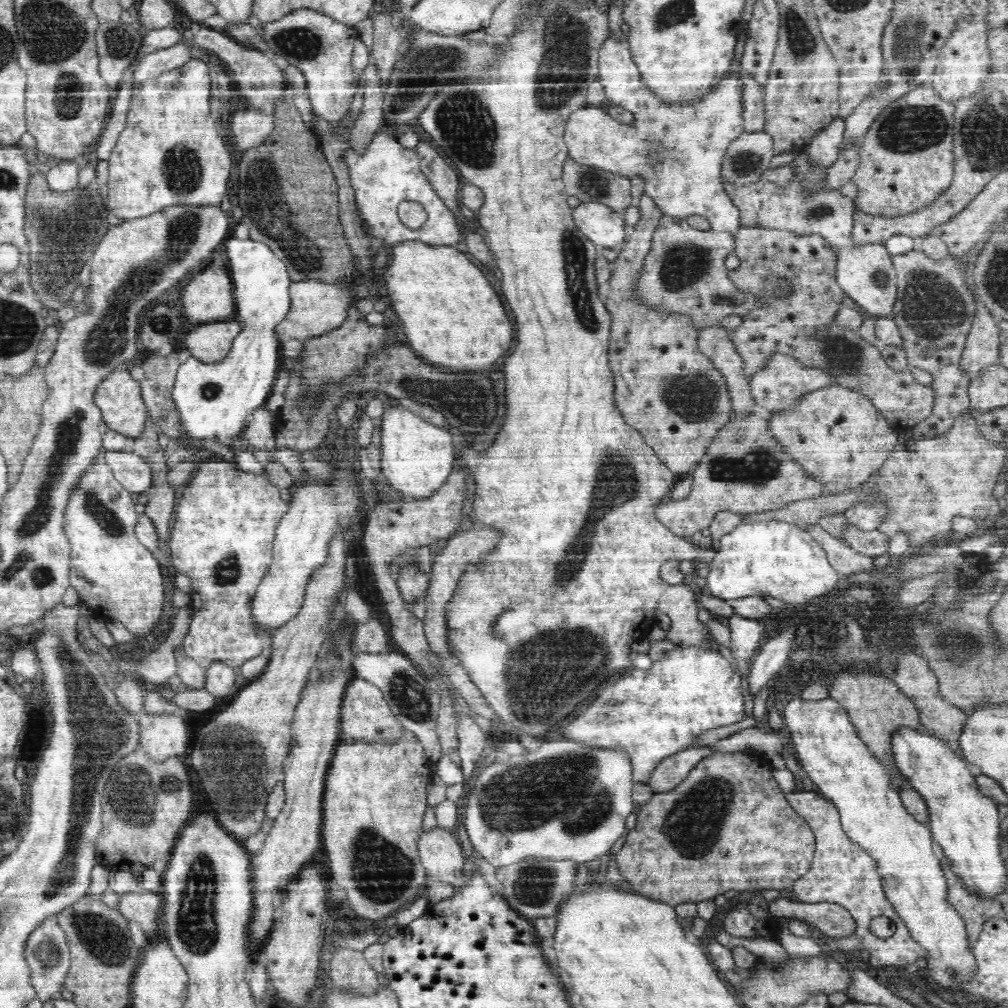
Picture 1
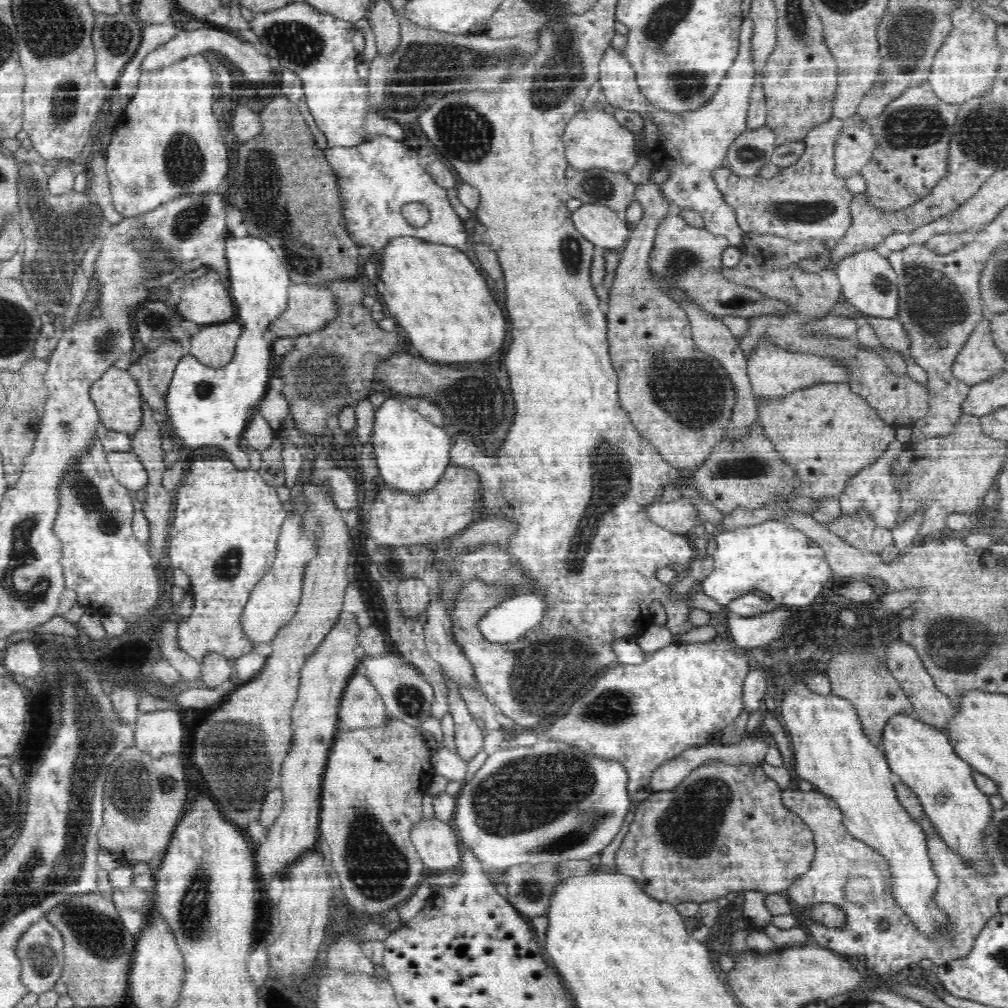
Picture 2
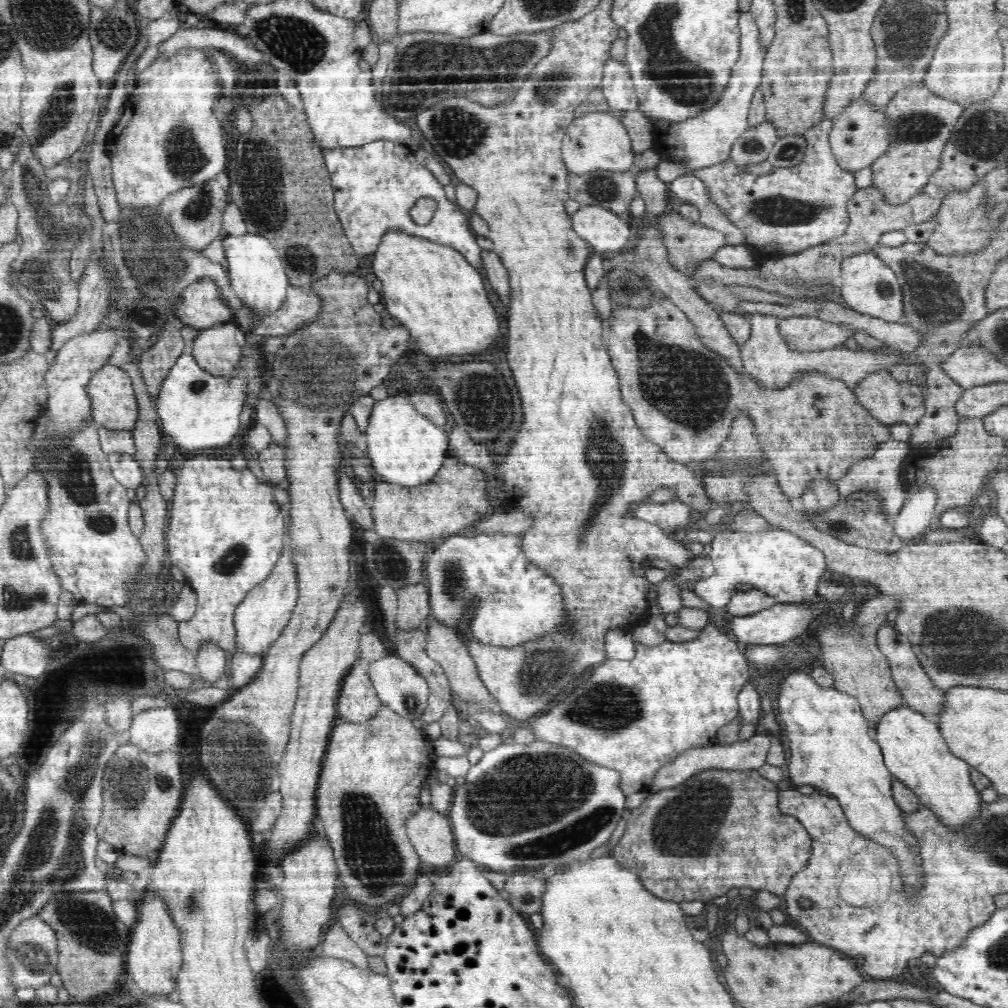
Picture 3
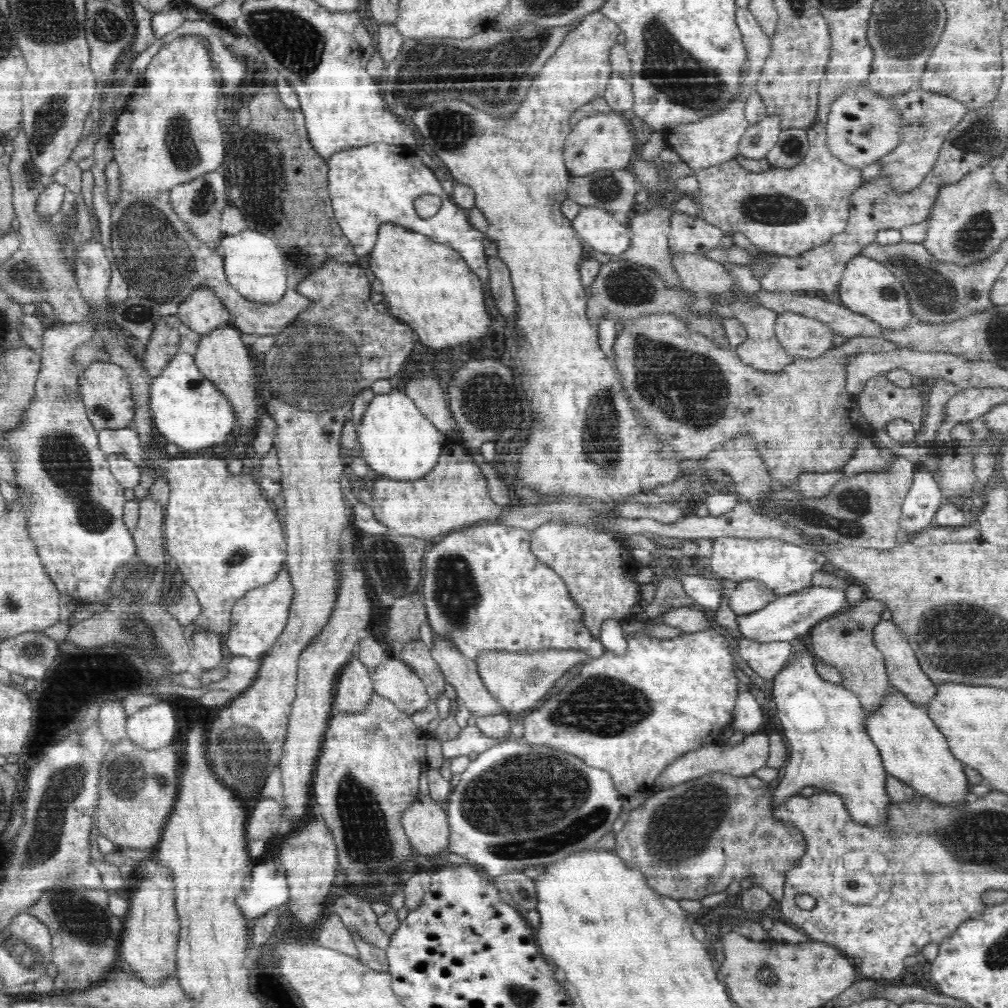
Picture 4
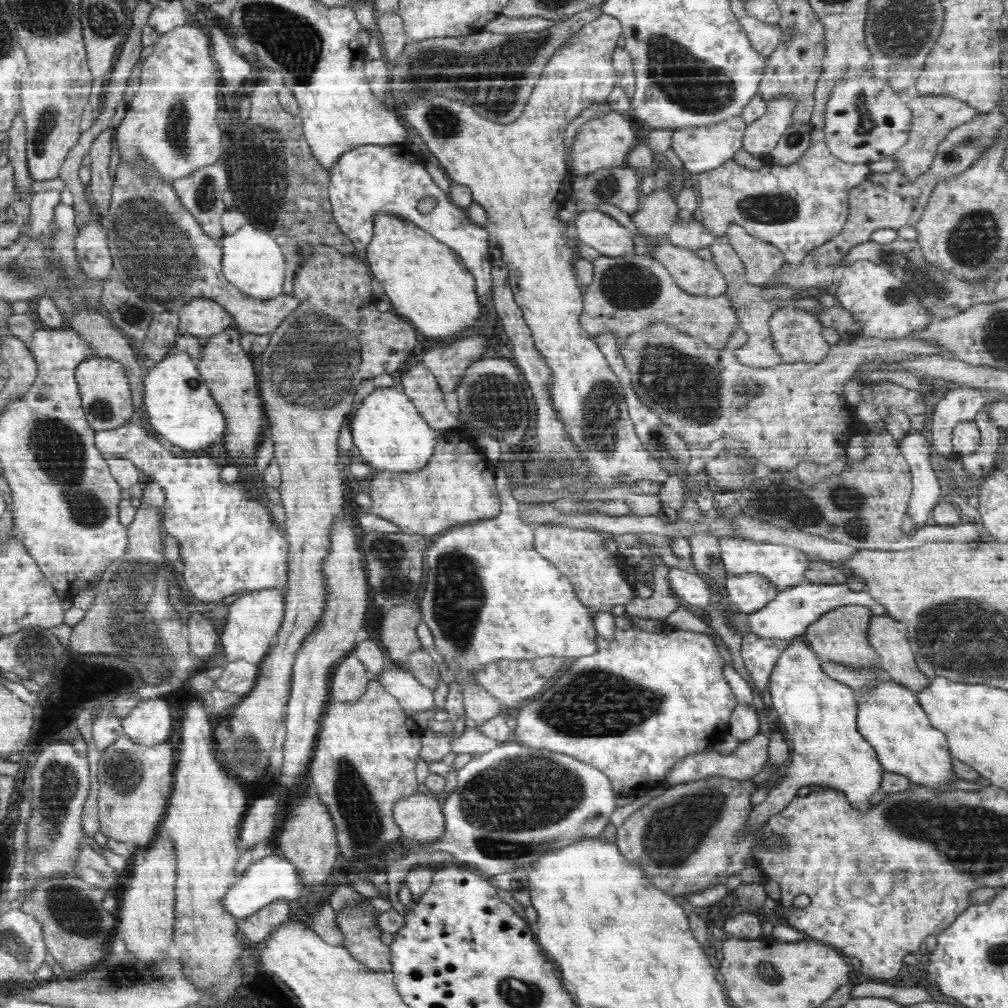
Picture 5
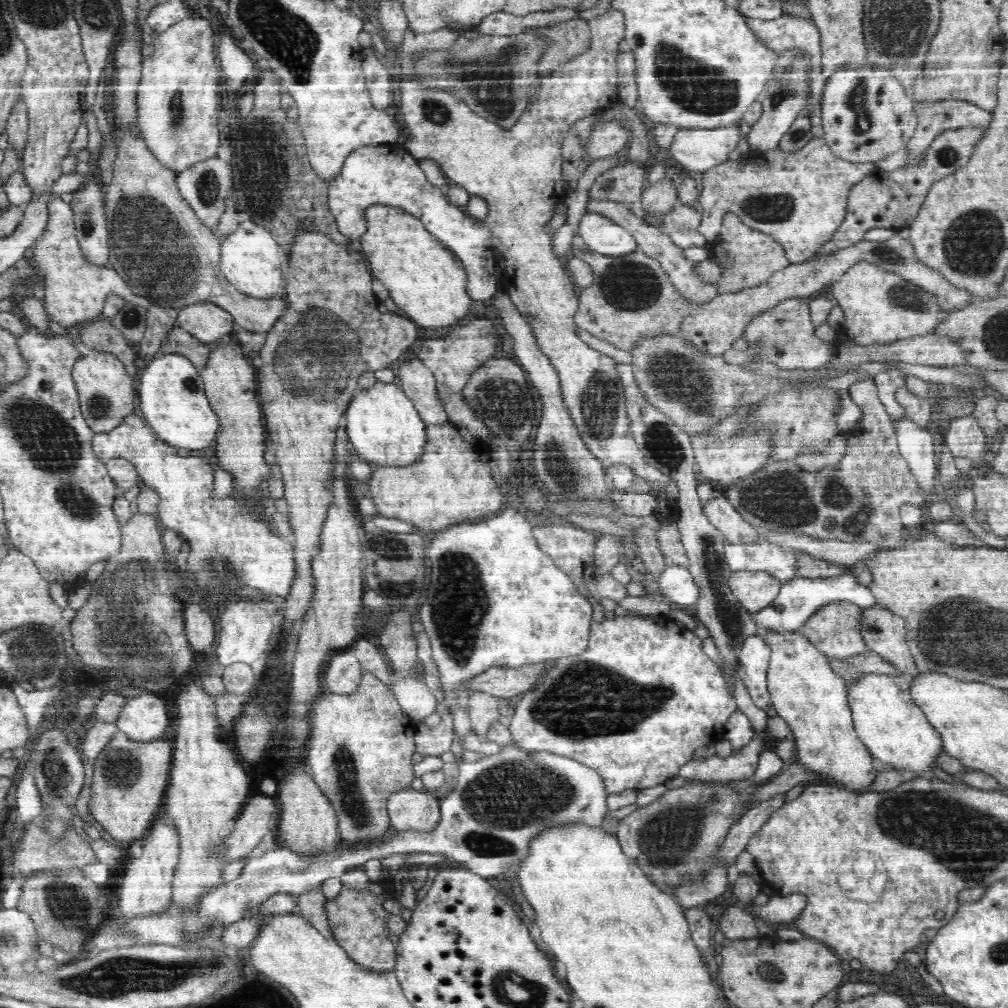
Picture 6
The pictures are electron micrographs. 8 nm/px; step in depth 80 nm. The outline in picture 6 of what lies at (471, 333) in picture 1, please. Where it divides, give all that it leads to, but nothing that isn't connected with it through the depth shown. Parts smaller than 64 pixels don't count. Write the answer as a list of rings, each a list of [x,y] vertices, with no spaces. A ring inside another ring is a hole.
[[[372,205],[365,210],[367,229],[357,249],[365,257],[373,279],[378,279],[388,289],[389,296],[408,318],[412,318],[420,326],[432,326],[432,330],[448,328],[458,324],[456,320],[464,318],[470,310],[468,288],[469,280],[462,261],[449,251],[433,234],[425,229],[419,218],[403,212],[400,208],[390,208],[388,205]]]

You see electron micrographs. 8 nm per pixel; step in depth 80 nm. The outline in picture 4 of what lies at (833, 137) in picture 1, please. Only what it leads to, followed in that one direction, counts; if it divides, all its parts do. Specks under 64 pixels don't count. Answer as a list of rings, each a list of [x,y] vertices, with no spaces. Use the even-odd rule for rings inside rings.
[[[815,122],[806,132],[810,147],[802,162],[792,168],[771,167],[761,173],[752,173],[742,168],[734,158],[716,166],[694,170],[691,178],[698,182],[701,198],[698,204],[700,211],[696,216],[718,227],[724,234],[738,231],[760,251],[780,256],[798,256],[844,232],[849,219],[850,195],[864,183],[862,171],[844,164],[830,152],[825,124]],[[858,254],[846,262],[838,291],[846,308],[873,320],[881,328],[900,330],[914,323],[914,313],[910,312],[910,301],[904,287],[881,262],[866,255]]]

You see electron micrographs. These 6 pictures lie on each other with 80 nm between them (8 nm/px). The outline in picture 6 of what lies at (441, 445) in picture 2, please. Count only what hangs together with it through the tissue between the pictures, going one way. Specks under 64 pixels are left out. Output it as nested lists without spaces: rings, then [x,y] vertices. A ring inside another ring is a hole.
[[[376,381],[370,388],[358,389],[345,412],[345,429],[362,462],[372,467],[401,467],[420,461],[425,452],[427,424],[402,387]]]

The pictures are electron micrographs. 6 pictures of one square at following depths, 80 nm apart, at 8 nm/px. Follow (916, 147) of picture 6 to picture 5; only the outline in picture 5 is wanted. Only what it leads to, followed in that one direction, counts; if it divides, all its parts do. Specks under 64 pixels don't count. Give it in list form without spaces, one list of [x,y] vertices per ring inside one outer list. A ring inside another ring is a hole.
[[[911,93],[908,95],[907,103],[907,108],[911,112],[910,139],[891,156],[896,157],[896,161],[898,161],[898,166],[894,168],[895,172],[900,172],[905,182],[914,182],[918,176],[921,176],[932,166],[938,147],[942,144],[942,140],[954,130],[954,127],[970,122],[972,118],[980,115],[981,112],[957,98],[942,95],[917,95]]]

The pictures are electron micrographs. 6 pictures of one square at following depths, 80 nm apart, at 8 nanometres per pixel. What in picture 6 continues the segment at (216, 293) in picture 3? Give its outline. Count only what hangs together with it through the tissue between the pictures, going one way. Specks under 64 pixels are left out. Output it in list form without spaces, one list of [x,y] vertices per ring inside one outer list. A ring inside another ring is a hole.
[[[196,302],[178,311],[176,324],[205,345],[232,332],[232,315],[213,302]]]

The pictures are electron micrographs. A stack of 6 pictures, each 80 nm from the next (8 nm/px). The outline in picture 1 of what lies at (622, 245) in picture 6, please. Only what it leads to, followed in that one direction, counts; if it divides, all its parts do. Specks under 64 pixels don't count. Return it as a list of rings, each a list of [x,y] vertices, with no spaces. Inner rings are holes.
[[[581,202],[573,208],[576,226],[595,244],[605,248],[620,248],[626,240],[625,218],[599,202]]]

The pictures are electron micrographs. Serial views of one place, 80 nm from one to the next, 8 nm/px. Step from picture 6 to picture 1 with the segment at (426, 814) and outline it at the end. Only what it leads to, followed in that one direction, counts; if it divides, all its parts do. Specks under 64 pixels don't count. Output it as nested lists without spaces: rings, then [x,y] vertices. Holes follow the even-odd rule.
[[[442,827],[431,828],[425,830],[420,836],[418,842],[419,855],[422,866],[428,870],[427,878],[429,880],[442,880],[442,882],[450,882],[458,892],[462,888],[468,886],[469,880],[466,880],[462,873],[462,867],[466,858],[462,855],[462,847],[458,841],[458,837],[450,831],[442,829]]]

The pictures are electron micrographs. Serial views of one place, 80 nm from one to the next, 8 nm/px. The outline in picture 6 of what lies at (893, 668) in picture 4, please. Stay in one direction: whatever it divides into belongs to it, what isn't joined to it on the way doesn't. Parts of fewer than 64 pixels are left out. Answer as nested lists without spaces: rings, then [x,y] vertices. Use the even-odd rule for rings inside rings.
[[[880,605],[863,611],[861,633],[867,648],[894,665],[898,674],[910,676],[911,681],[916,680],[920,672],[905,641],[906,622]]]

